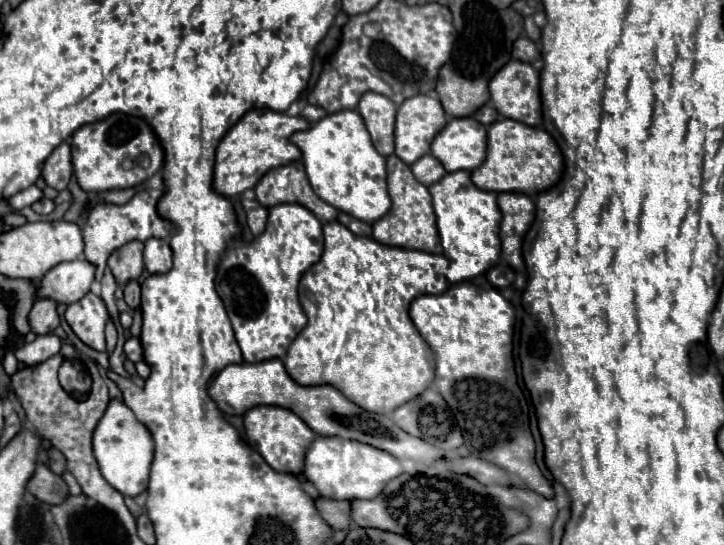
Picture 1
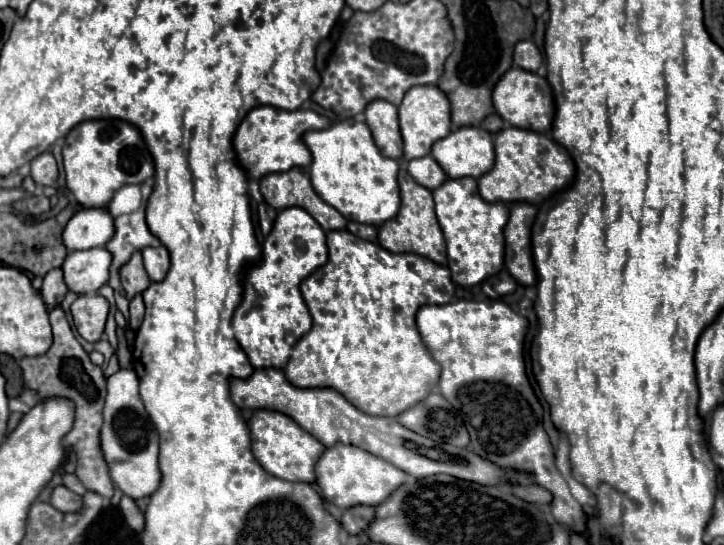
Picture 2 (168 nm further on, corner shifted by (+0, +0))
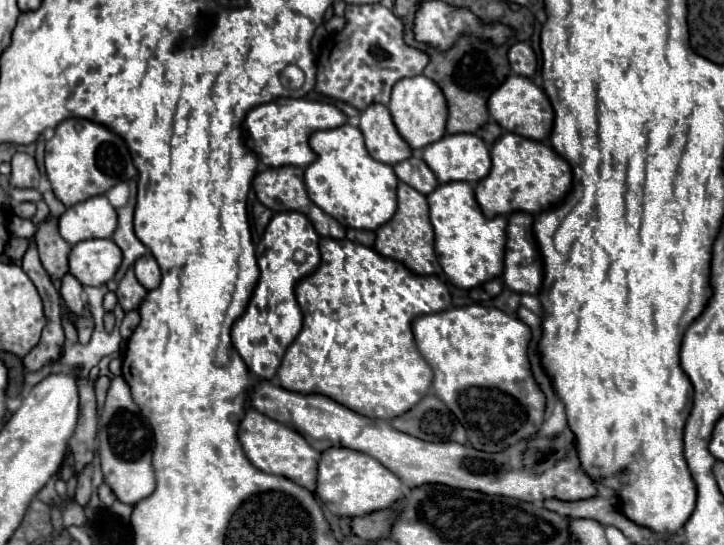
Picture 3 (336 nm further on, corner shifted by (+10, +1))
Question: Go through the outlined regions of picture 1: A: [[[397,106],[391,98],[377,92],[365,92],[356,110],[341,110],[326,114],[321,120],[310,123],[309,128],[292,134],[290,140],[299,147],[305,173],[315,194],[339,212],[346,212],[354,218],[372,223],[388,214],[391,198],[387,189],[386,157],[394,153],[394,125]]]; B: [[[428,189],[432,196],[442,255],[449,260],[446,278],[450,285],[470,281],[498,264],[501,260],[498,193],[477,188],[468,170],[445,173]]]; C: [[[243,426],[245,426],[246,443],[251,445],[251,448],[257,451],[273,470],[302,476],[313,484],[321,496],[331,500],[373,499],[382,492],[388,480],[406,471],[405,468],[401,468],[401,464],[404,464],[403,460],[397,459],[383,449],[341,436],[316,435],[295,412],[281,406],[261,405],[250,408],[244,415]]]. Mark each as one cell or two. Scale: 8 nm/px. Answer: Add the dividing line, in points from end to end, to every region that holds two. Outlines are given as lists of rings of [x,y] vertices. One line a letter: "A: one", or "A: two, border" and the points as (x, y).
A: two, border (357, 110), (369, 134), (372, 145), (385, 157)
B: one
C: two, border (316, 435), (304, 452), (301, 475)

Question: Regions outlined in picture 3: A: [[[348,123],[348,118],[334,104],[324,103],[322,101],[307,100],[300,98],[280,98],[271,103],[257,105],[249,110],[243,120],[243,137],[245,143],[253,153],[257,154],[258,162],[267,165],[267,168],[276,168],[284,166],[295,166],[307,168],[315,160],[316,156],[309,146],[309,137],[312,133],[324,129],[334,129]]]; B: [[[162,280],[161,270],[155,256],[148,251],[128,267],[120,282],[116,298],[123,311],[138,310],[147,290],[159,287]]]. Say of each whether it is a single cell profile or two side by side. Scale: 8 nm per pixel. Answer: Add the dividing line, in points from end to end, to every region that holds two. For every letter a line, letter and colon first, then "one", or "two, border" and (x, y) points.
A: one
B: two, border (133, 266), (134, 275), (148, 289)

